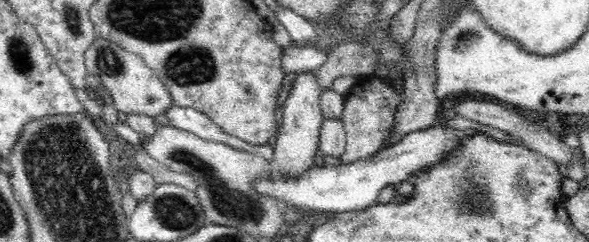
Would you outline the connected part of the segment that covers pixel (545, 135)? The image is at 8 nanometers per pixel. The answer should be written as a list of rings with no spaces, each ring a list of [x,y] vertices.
[[[465,99],[462,102],[455,104],[454,110],[459,116],[479,122],[481,125],[487,125],[499,129],[507,135],[513,135],[517,140],[521,140],[521,142],[525,144],[525,147],[540,152],[547,158],[559,162],[559,164],[569,166],[569,164],[573,162],[573,148],[571,146],[568,146],[566,143],[561,141],[561,139],[558,140],[549,130],[547,130],[547,128],[535,124],[533,120],[529,120],[529,118],[526,118],[515,109],[513,111],[507,110],[505,106],[487,100],[479,101],[475,99]]]

